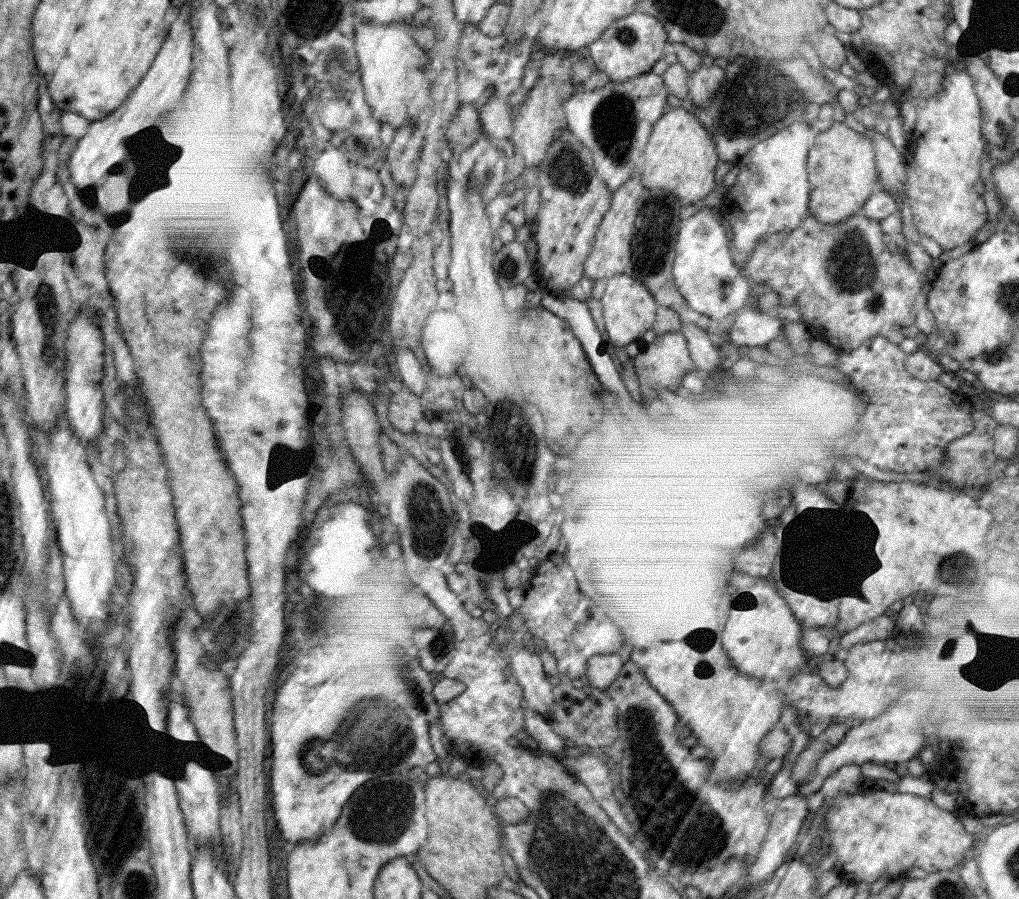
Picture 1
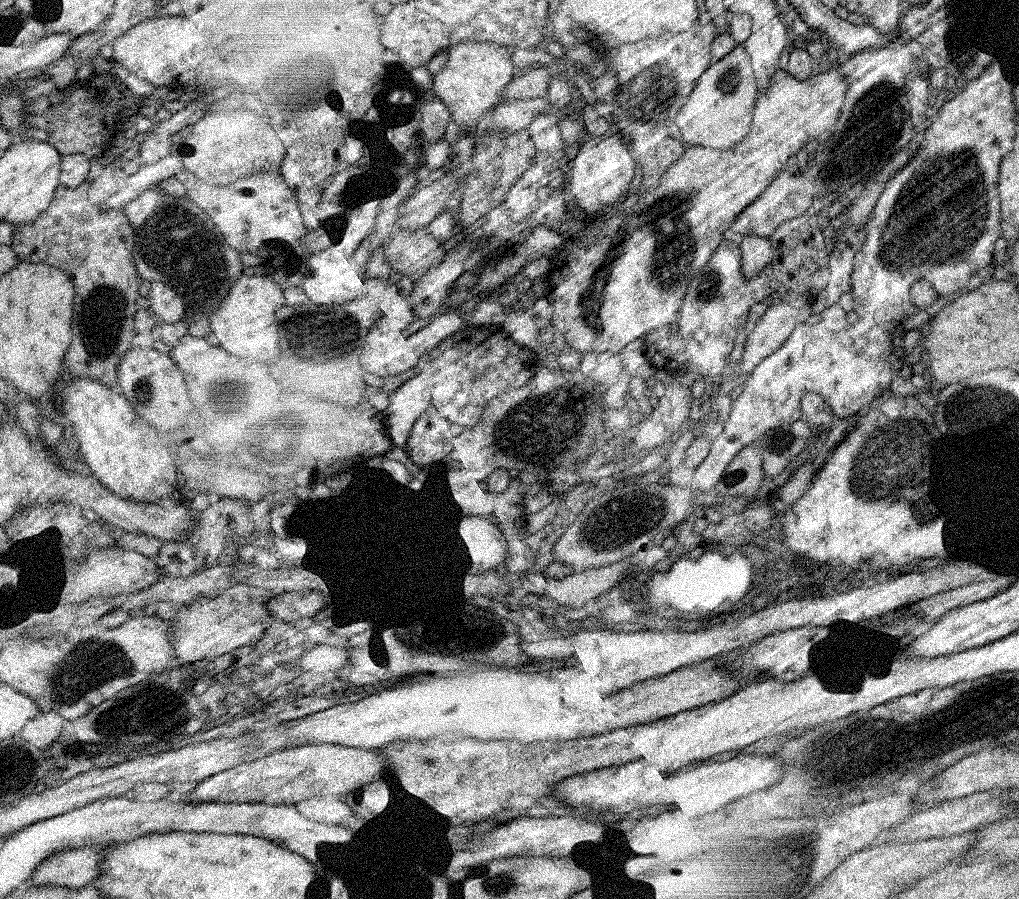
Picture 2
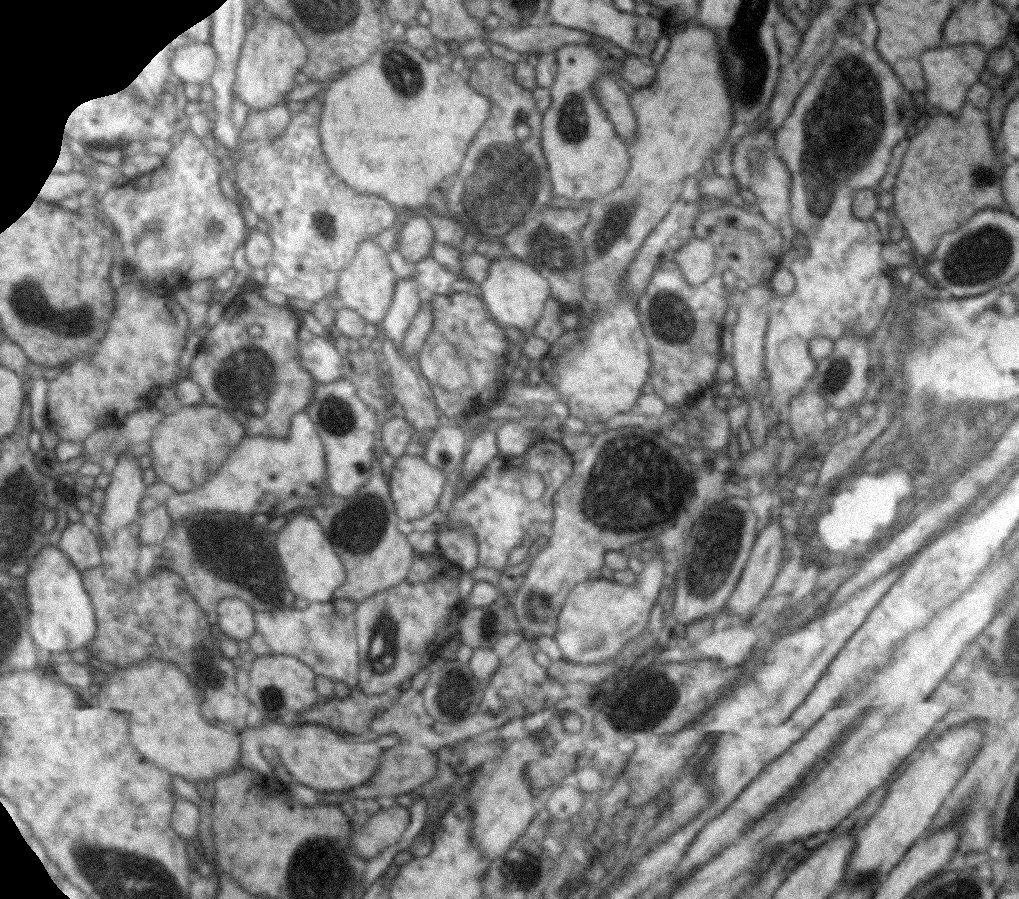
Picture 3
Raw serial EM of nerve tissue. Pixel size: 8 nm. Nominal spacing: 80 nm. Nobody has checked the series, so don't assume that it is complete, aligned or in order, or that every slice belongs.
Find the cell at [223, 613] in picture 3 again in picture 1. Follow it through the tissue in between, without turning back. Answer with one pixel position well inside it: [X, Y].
[703, 82]

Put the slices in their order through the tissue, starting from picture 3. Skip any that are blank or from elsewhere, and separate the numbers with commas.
3, 2, 1

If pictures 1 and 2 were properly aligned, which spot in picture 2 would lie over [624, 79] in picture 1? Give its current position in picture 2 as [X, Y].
[186, 391]

